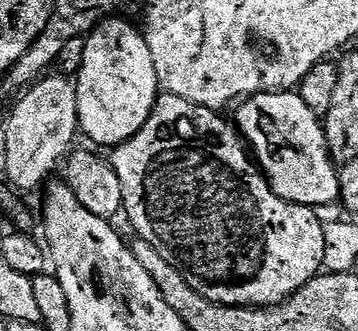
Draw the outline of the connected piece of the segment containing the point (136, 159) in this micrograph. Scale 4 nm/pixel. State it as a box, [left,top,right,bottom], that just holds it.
[112,94,329,308]

